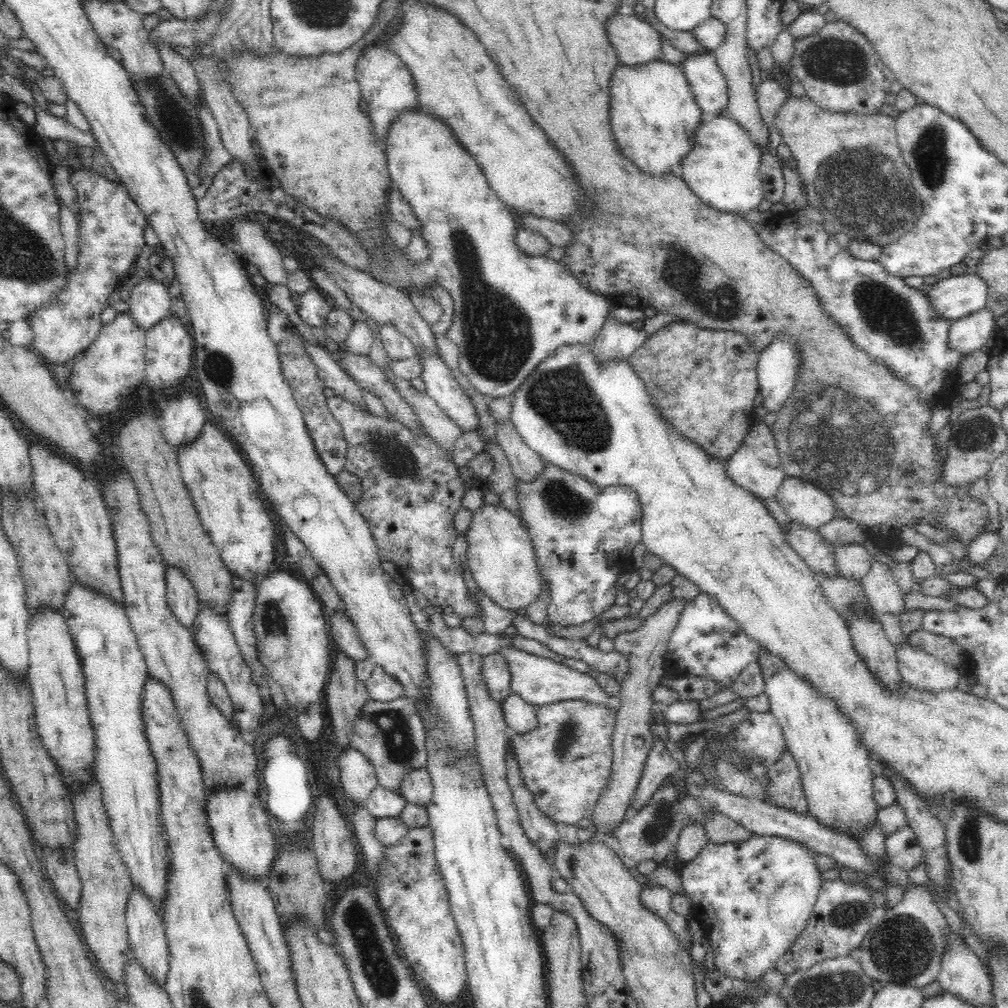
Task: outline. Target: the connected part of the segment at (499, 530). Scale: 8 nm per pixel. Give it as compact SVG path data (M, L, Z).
M484 504L472 511L465 537L468 541L469 569L479 588L500 608L524 612L540 594L541 581L532 539L521 518L502 506Z

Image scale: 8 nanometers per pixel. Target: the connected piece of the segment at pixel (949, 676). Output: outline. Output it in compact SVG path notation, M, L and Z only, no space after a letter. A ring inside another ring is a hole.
M908 642L898 645L895 653L901 680L910 683L912 687L934 693L940 689L956 688L961 675L955 667Z

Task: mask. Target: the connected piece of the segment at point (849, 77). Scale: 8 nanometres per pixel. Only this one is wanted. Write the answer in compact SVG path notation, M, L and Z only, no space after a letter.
M844 19L825 23L824 28L820 28L814 36L794 39L794 50L789 62L788 75L798 78L804 85L807 97L824 110L868 114L880 112L882 105L887 102L886 96L889 94L890 84L895 80L894 73L882 63L872 43L856 28L847 24Z

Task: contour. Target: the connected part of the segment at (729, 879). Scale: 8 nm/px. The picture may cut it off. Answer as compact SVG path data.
M755 835L752 838L748 838L748 840L739 842L726 842L725 844L709 843L702 848L698 856L682 866L680 876L684 892L692 899L693 910L698 912L706 938L713 948L714 964L720 974L724 977L730 976L730 978L737 978L750 983L759 979L767 970L774 967L775 962L778 962L780 957L788 952L788 949L794 944L796 937L806 928L823 881L822 877L820 877L821 872L818 870L814 860L814 854L816 854L814 851L810 851L810 849L782 836Z

